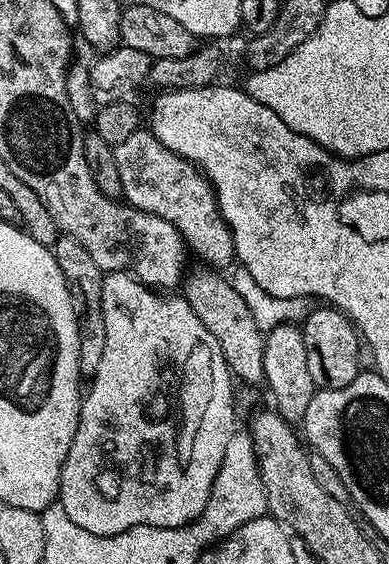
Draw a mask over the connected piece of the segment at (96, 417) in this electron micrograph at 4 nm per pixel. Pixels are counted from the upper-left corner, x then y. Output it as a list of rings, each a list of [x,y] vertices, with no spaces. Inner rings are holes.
[[[112,270],[104,273],[101,288],[101,308],[105,320],[105,352],[102,353],[101,364],[90,379],[91,391],[79,403],[79,423],[73,436],[73,444],[69,444],[69,456],[65,456],[65,464],[61,468],[59,496],[57,504],[65,508],[65,516],[77,524],[77,528],[85,528],[85,532],[93,532],[97,536],[117,536],[134,526],[152,526],[153,528],[177,528],[187,526],[201,512],[205,512],[205,504],[209,504],[209,496],[213,488],[213,480],[217,480],[217,472],[221,468],[221,460],[225,460],[225,448],[229,448],[229,440],[237,433],[235,426],[235,406],[231,403],[231,382],[233,375],[225,364],[225,356],[221,356],[221,344],[213,340],[209,328],[197,320],[197,312],[189,308],[189,304],[181,296],[164,296],[143,282],[135,279],[134,274],[126,270]]]

